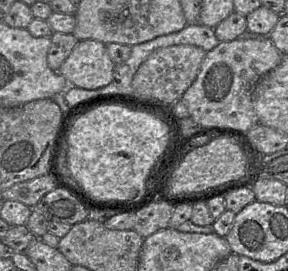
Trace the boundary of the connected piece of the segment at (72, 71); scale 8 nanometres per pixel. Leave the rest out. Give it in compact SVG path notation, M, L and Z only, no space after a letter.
M80 40L58 72L69 86L95 90L112 82L114 65L105 44L96 40Z

